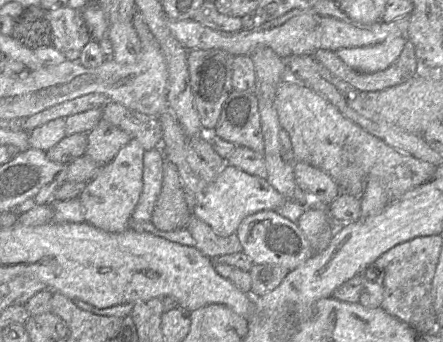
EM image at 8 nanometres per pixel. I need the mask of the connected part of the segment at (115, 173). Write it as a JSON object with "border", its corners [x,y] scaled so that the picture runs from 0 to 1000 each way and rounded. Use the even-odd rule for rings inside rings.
{"border":[[[296,404],[260,462],[230,482],[223,503],[194,538],[178,579],[190,608],[192,646],[239,678],[264,681],[293,658],[323,558],[323,485],[330,439],[307,406]]]}

